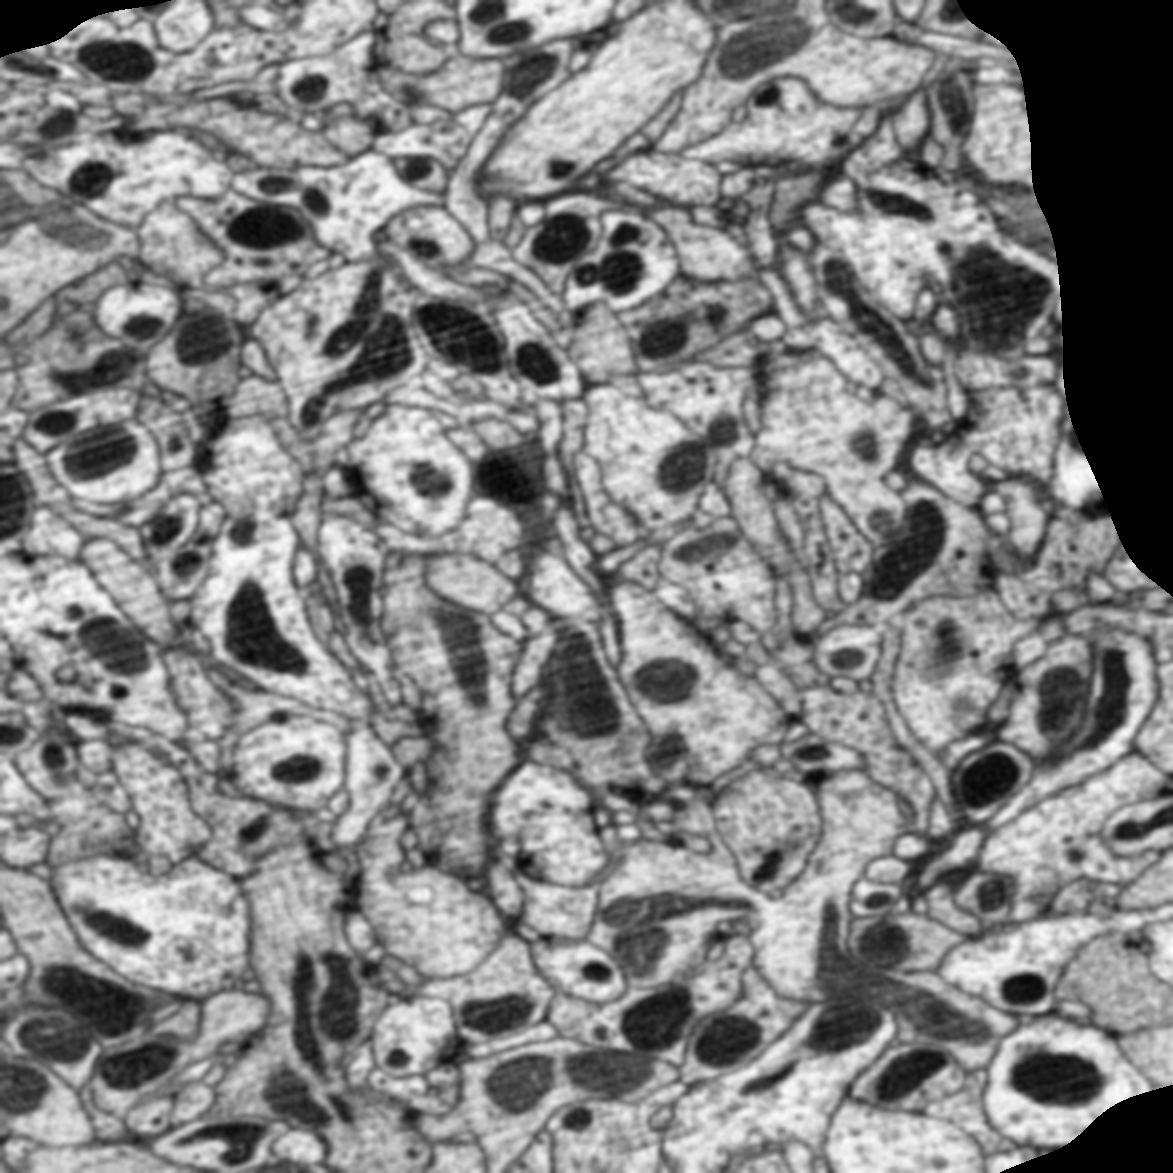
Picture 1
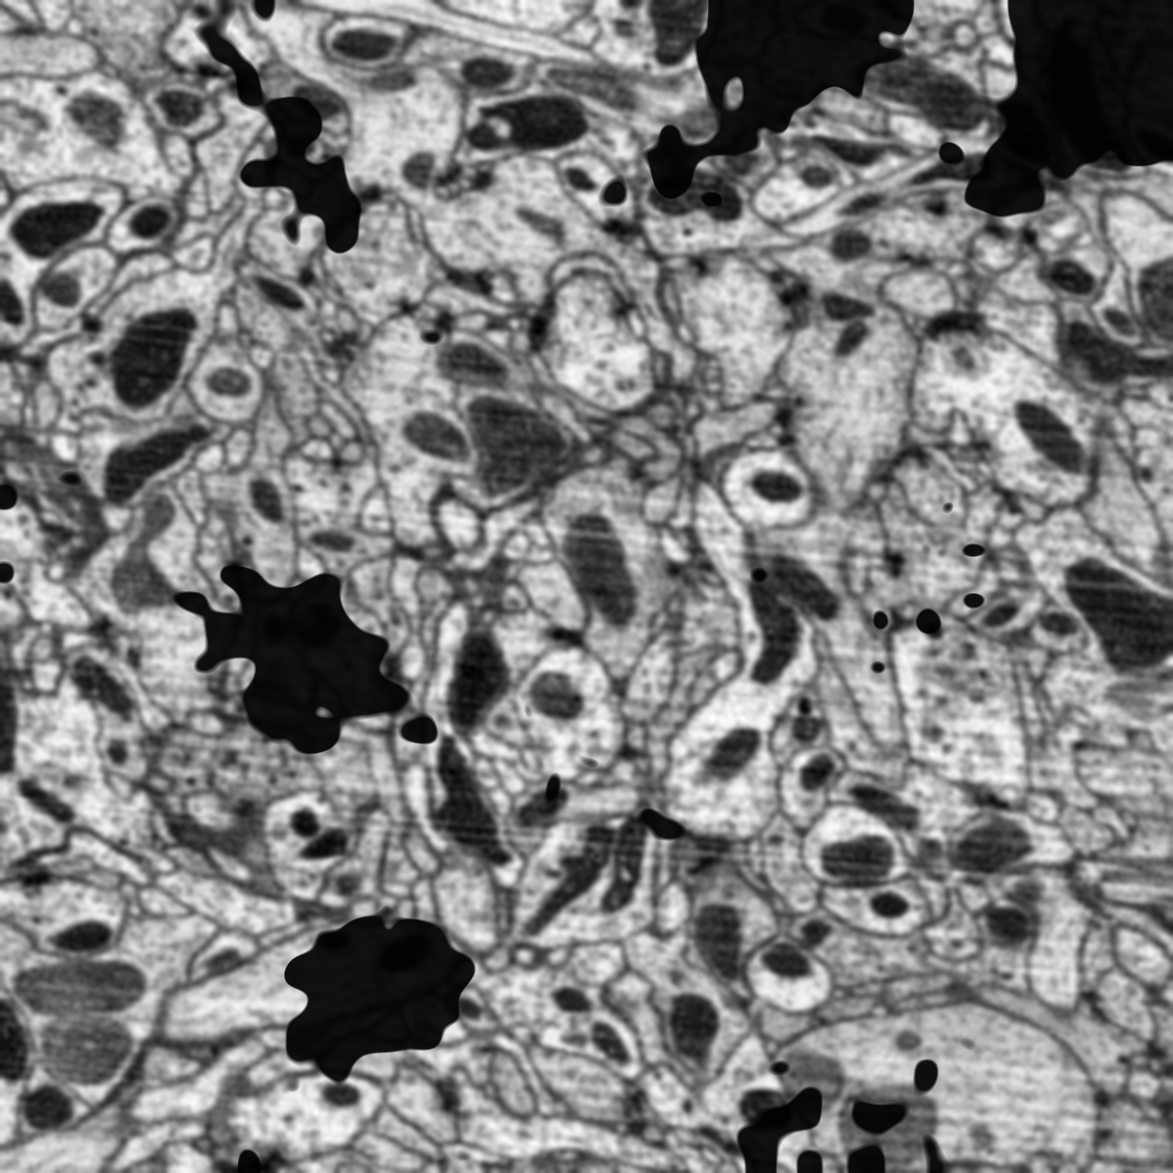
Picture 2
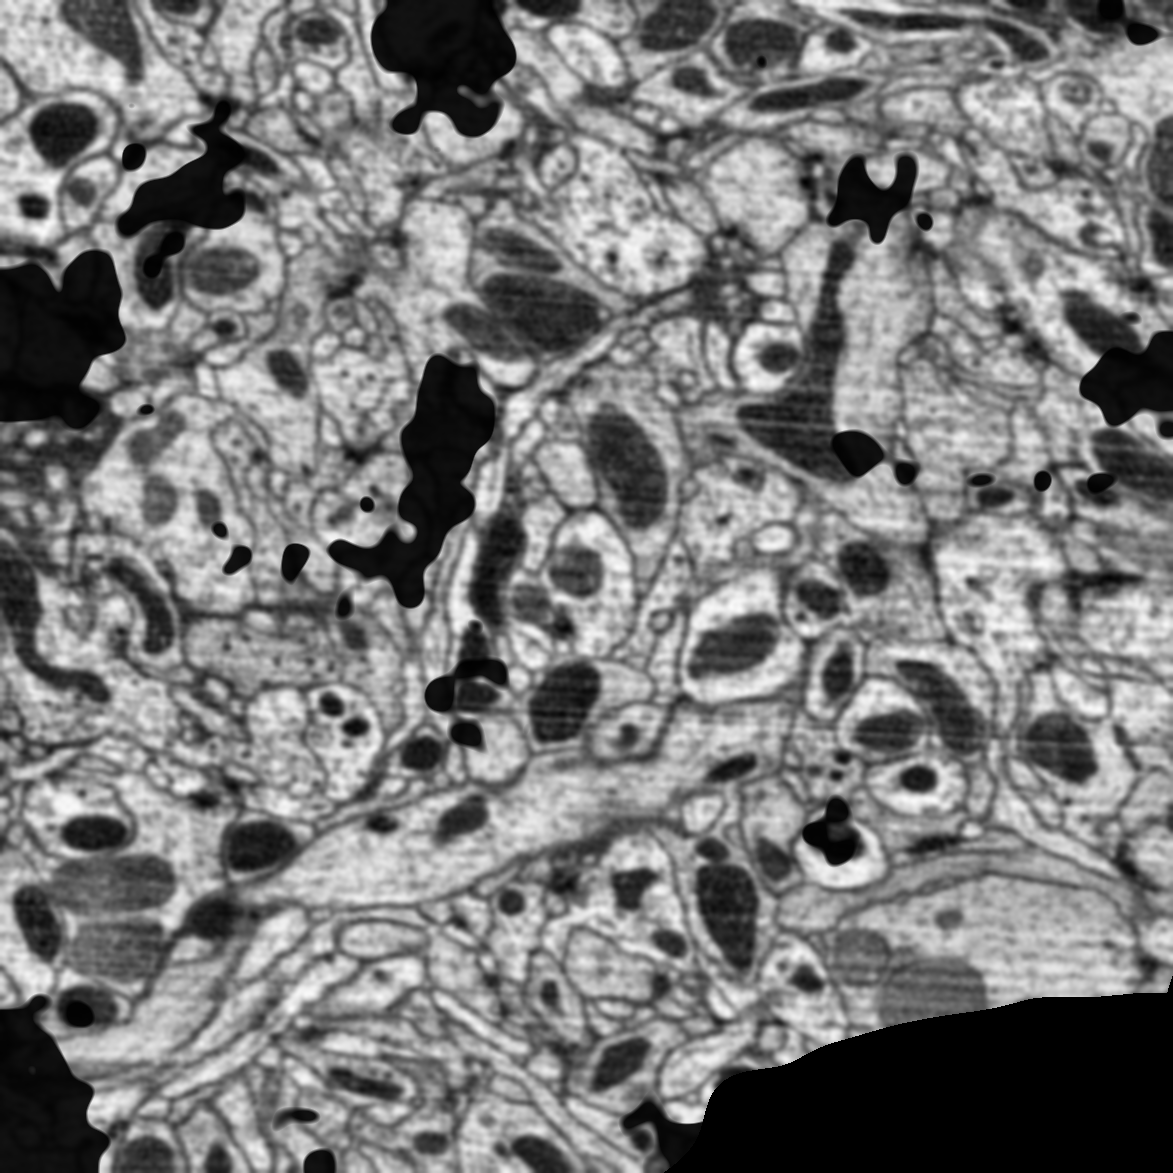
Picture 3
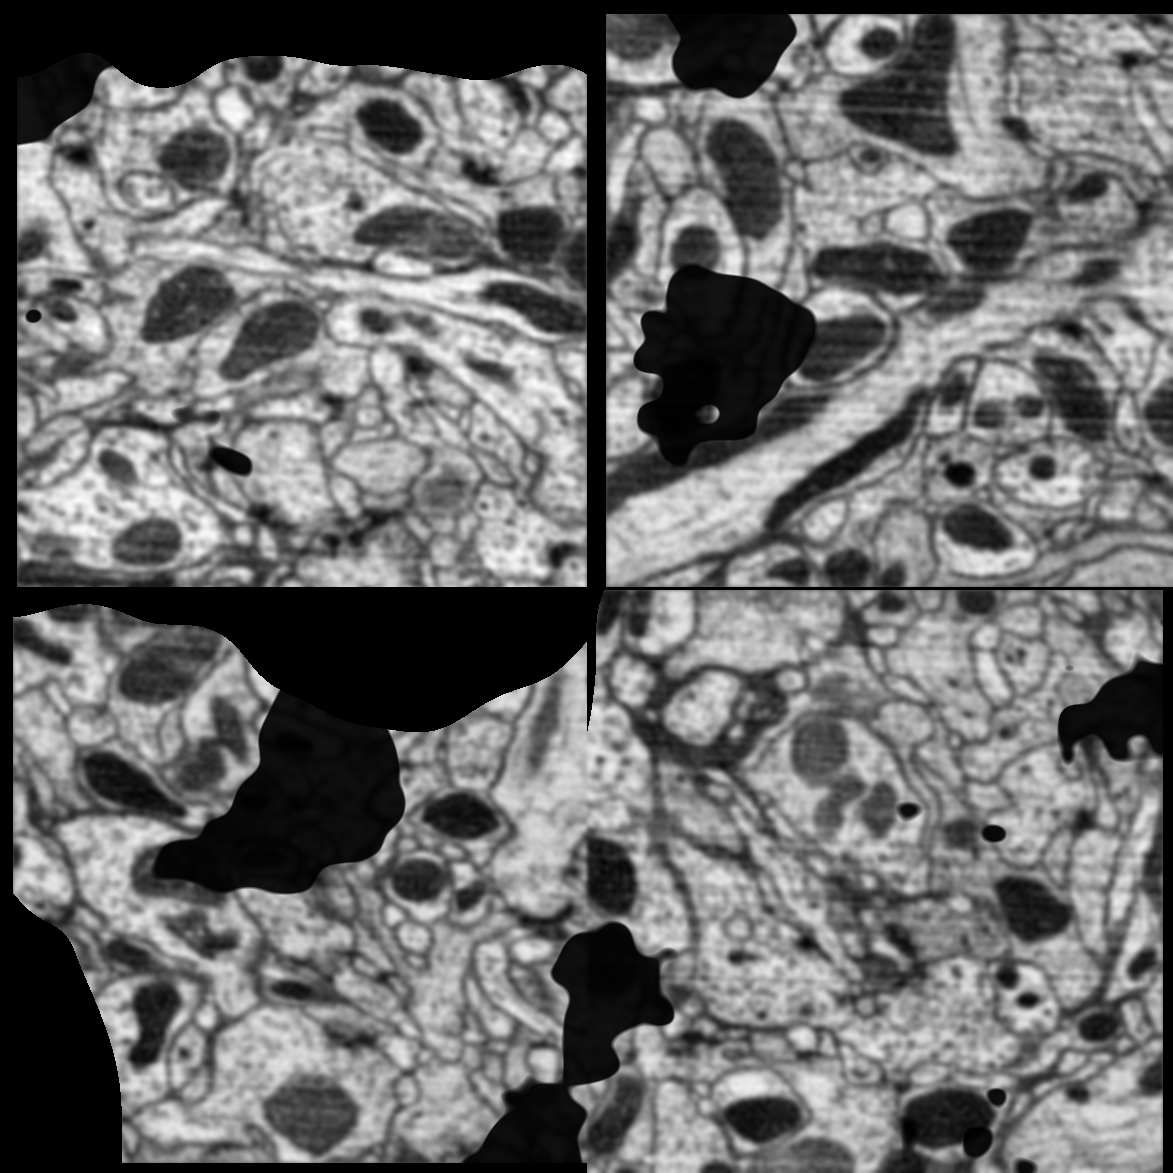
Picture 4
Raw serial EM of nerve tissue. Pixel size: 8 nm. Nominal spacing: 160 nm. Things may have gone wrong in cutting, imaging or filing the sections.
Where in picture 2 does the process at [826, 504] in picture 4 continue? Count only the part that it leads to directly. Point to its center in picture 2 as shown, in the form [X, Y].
[674, 905]

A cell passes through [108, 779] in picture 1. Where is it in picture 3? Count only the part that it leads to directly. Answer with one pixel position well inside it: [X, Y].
[1007, 366]

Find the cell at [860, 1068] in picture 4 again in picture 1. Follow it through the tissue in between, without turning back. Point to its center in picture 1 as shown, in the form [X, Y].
[691, 183]

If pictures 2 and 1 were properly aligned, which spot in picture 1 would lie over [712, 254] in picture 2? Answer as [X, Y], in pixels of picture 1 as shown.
[460, 956]

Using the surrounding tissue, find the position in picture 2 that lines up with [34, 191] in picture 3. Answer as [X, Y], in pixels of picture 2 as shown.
[19, 296]

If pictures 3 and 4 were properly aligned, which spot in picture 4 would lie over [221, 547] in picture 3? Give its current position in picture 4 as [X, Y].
[895, 826]

